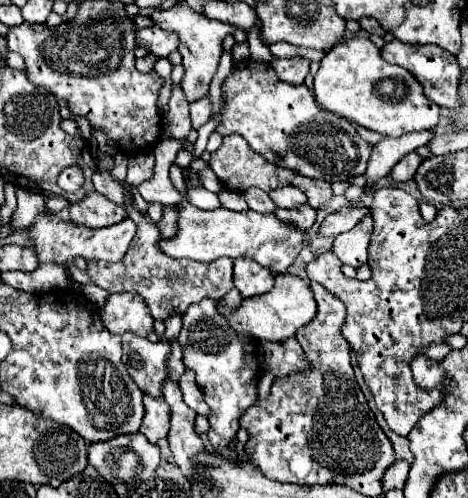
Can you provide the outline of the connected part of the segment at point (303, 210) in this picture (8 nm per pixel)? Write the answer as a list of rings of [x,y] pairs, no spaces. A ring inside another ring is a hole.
[[[300,204],[296,208],[290,208],[290,210],[284,210],[284,208],[276,208],[274,212],[280,220],[286,220],[286,222],[292,222],[296,224],[298,228],[302,230],[308,230],[312,228],[312,224],[316,222],[316,210],[310,208],[310,204]]]

